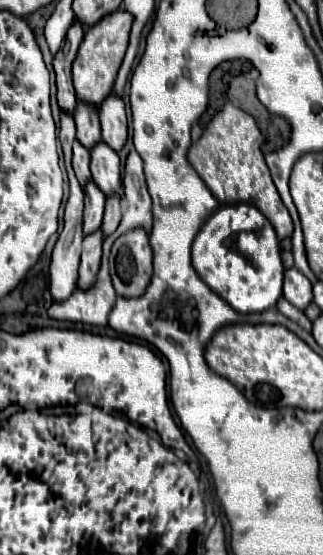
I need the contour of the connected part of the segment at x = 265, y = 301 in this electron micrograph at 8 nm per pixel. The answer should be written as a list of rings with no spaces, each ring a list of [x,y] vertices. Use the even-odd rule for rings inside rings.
[[[250,203],[222,205],[206,219],[192,243],[192,267],[218,297],[240,313],[272,309],[282,297],[284,267],[276,231]]]

